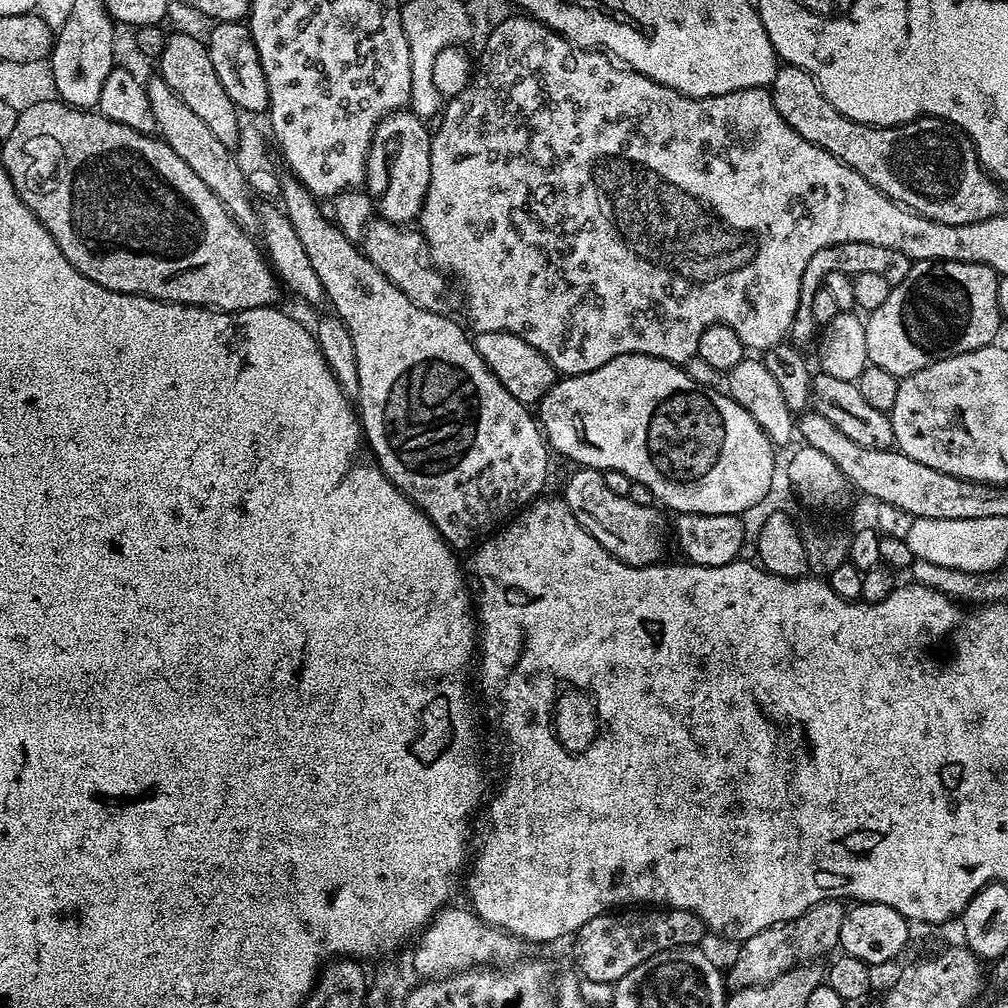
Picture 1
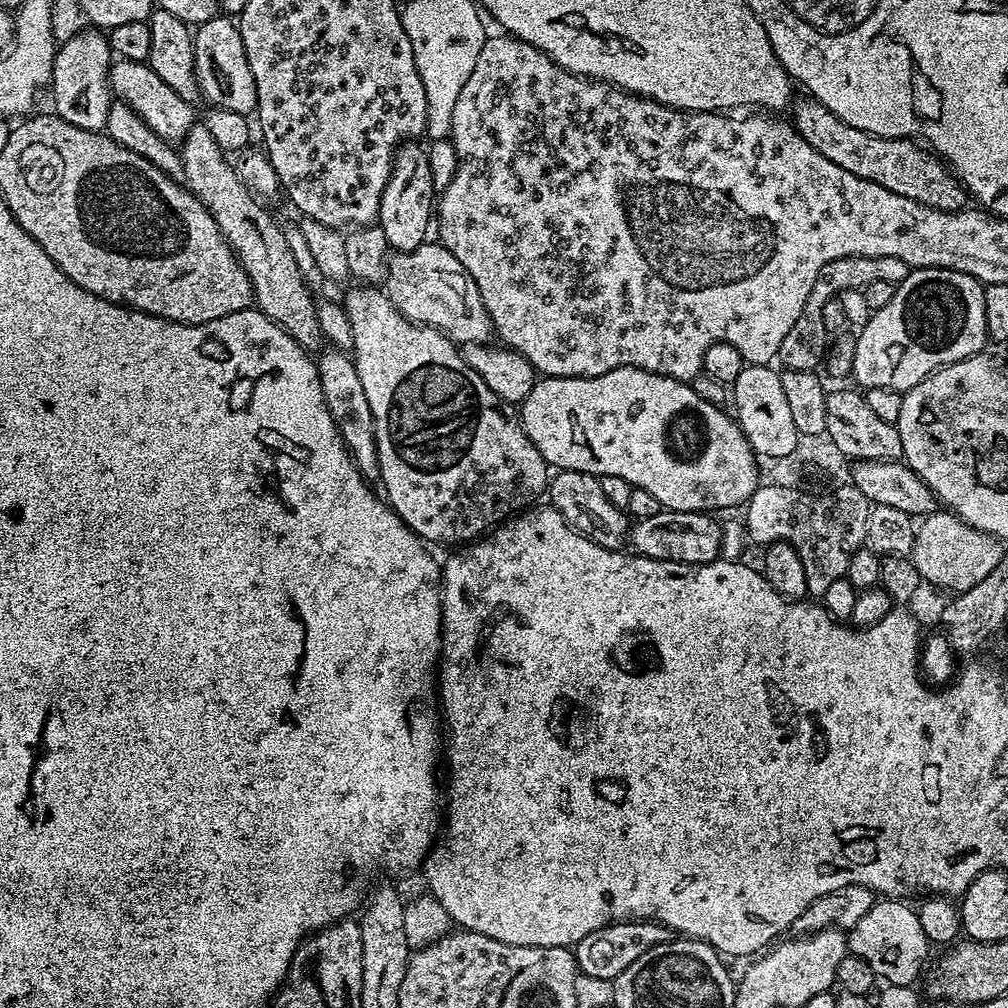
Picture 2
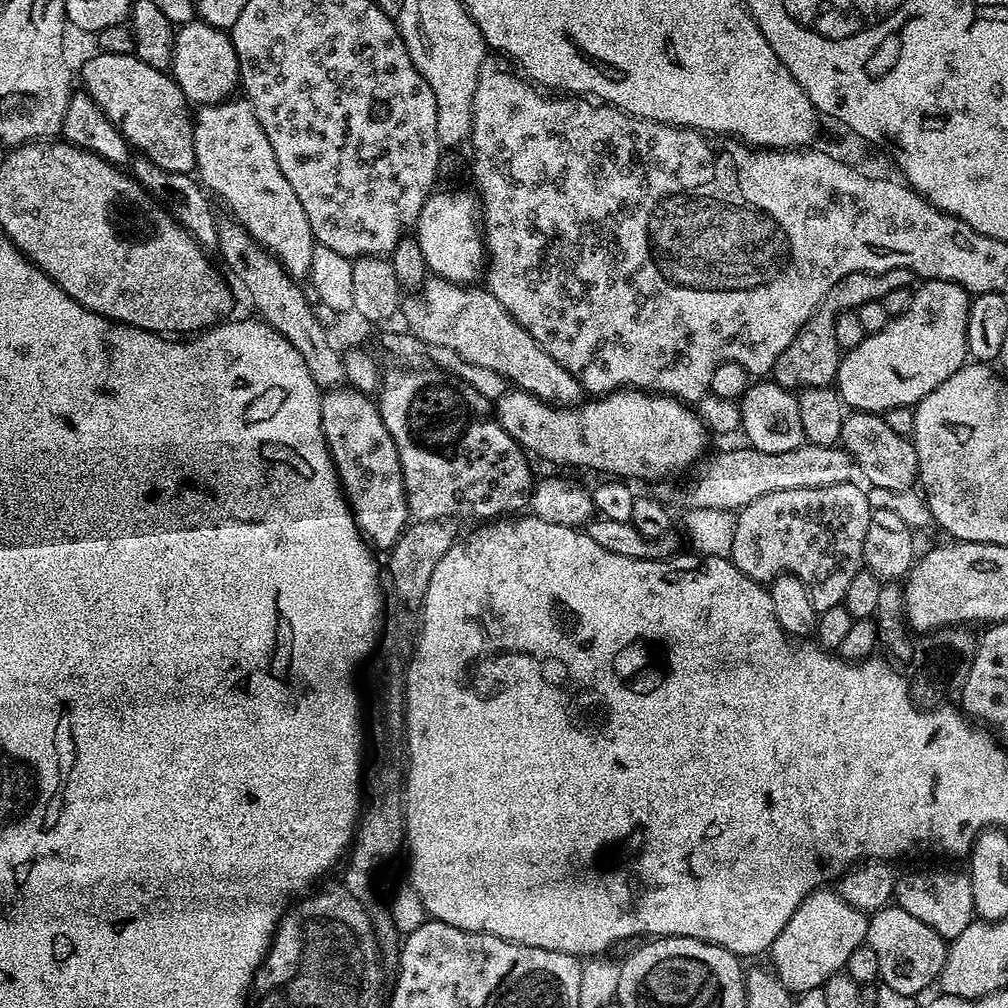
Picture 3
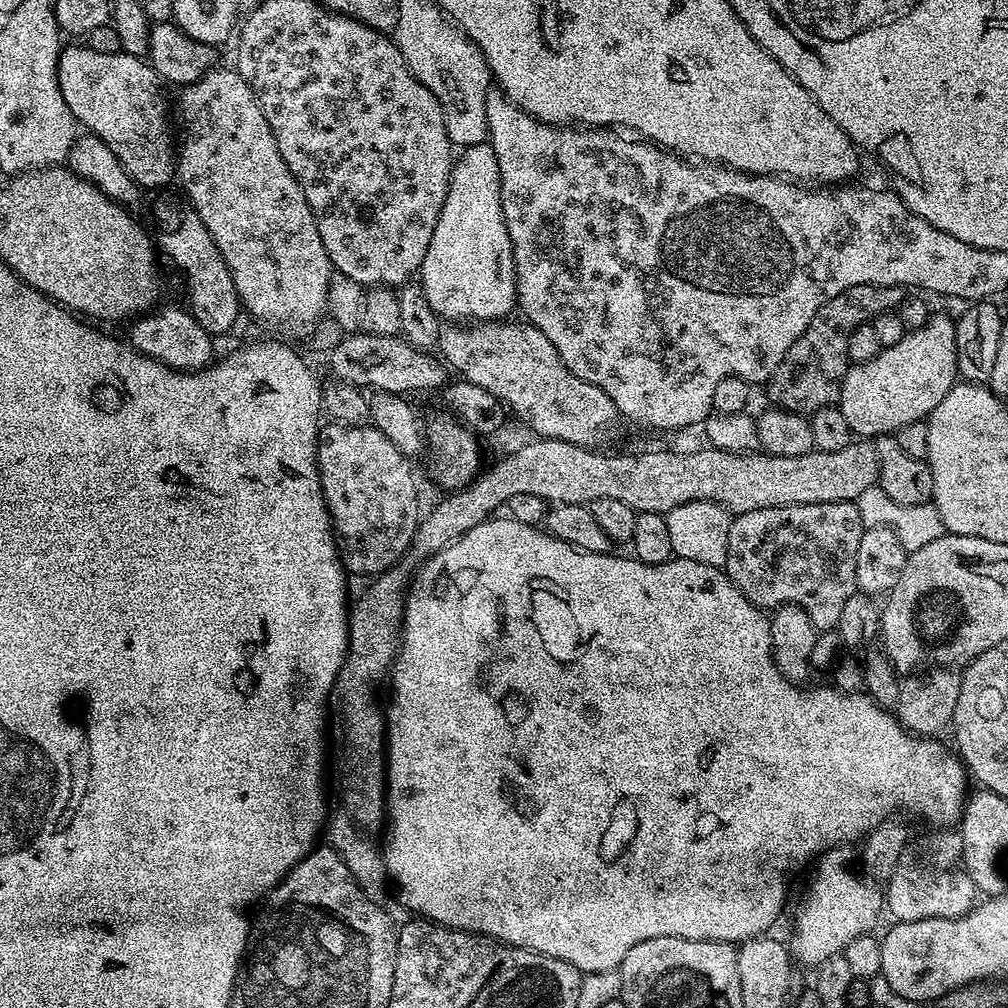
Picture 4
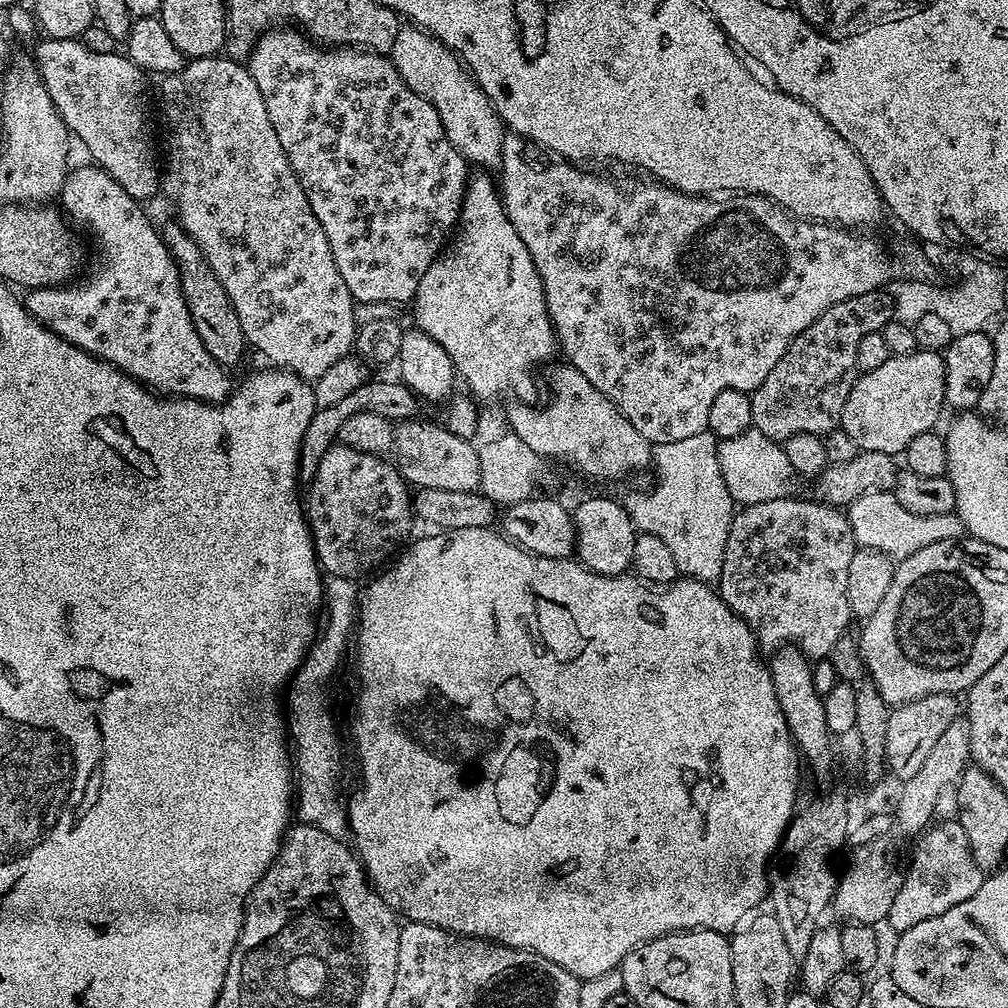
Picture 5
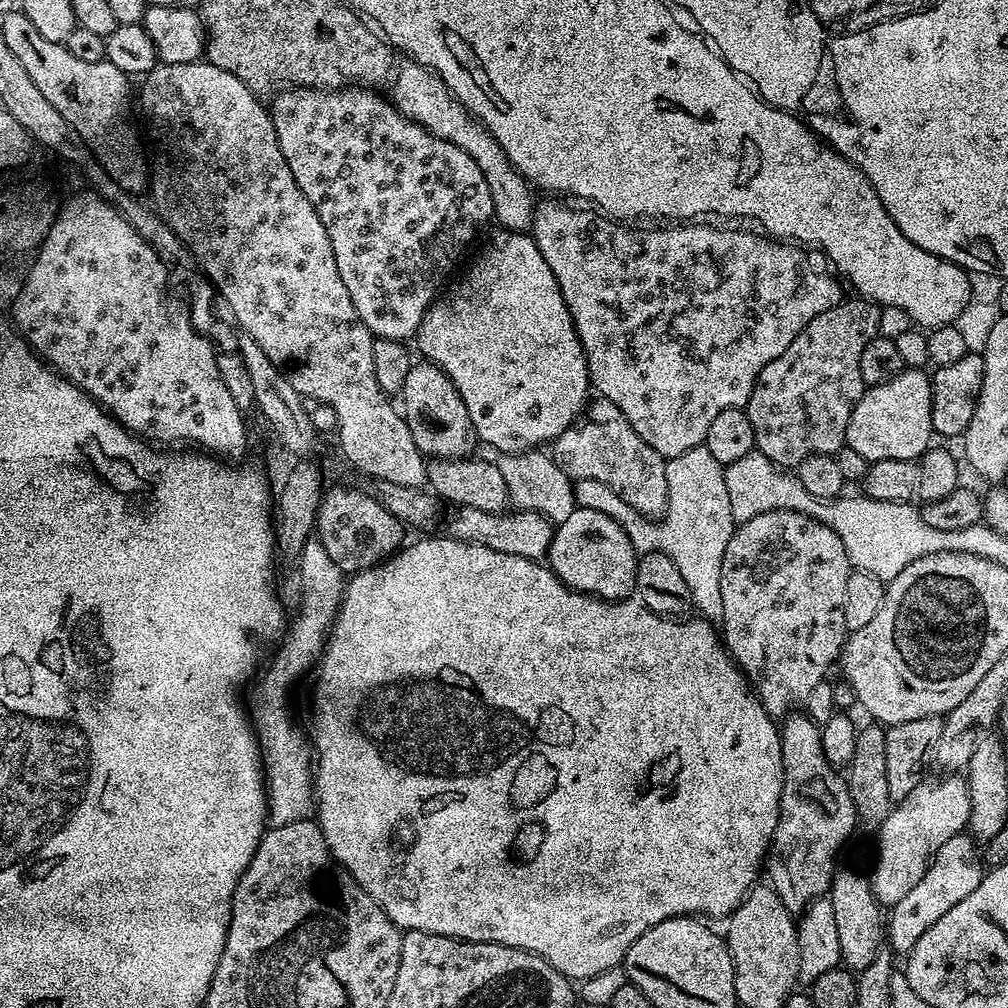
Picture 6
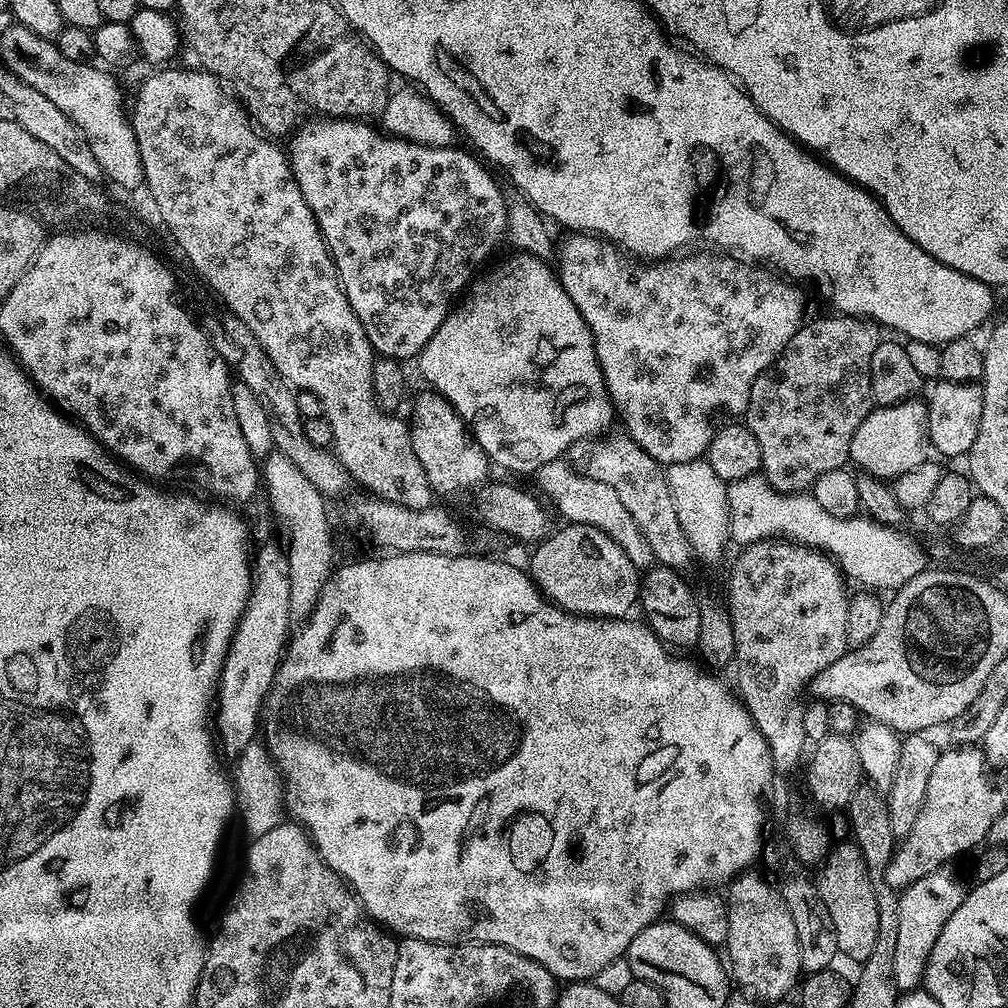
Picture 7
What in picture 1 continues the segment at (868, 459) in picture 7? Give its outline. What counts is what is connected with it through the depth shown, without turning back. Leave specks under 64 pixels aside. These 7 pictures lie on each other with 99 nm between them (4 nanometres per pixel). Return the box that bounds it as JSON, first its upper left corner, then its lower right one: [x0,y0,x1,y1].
[864,261,1002,378]

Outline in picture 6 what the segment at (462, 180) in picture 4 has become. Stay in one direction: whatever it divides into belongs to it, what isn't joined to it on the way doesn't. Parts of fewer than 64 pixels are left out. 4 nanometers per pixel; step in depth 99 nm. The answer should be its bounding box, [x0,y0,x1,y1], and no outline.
[414,230,589,453]

